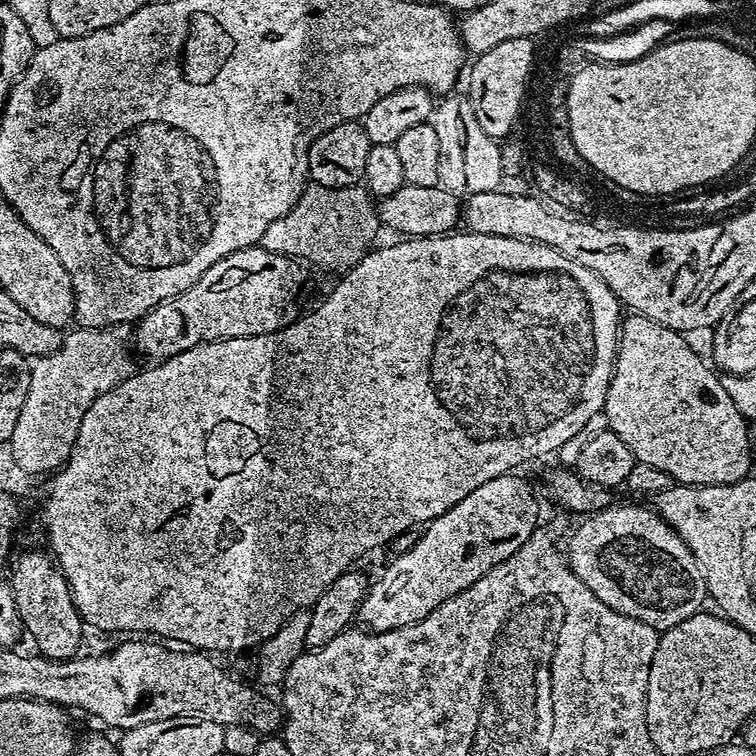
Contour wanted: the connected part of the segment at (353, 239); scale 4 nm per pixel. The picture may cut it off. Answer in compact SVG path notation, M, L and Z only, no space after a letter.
M305 187L294 206L278 222L266 226L259 247L291 256L316 268L350 269L377 243L376 204L367 188Z

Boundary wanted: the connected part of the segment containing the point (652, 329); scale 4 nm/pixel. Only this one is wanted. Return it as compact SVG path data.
M625 315L618 329L616 364L604 398L603 419L608 419L607 427L630 446L637 462L666 470L675 483L733 484L753 471L749 421L726 394L713 365L704 364L703 358L684 340L687 339L681 333L650 318Z

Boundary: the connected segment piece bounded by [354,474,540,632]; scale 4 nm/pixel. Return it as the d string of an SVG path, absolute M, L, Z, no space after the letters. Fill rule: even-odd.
M520 474L482 482L482 486L466 494L458 506L450 506L446 514L431 520L417 535L414 546L392 558L396 560L389 562L388 569L369 583L368 593L356 610L355 623L370 632L385 632L422 622L422 618L438 610L442 602L462 594L462 590L474 586L482 574L510 558L514 550L532 537L539 516L540 504Z

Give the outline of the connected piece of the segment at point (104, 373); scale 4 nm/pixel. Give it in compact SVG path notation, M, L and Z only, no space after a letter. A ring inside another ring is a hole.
M73 327L73 332L61 339L58 350L54 354L35 357L31 361L30 390L26 390L26 403L22 406L22 414L32 414L32 432L36 434L36 462L40 462L40 474L48 474L61 468L70 458L70 450L74 450L74 442L78 438L78 430L82 426L82 418L114 386L118 386L134 371L132 365L133 349L130 347L130 332L127 327L81 328Z

